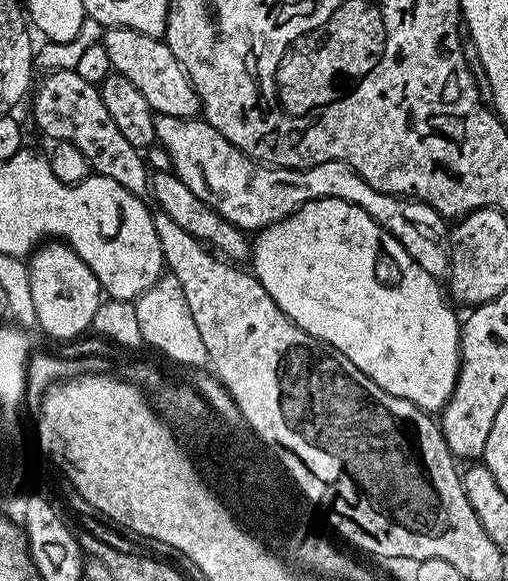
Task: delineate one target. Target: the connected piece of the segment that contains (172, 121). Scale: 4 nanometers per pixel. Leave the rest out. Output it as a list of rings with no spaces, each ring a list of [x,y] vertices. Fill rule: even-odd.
[[[156,116],[156,138],[159,147],[164,148],[166,154],[170,154],[171,171],[175,172],[178,178],[182,178],[182,182],[186,182],[186,186],[190,186],[190,190],[194,190],[194,194],[198,194],[198,198],[202,198],[202,202],[206,202],[206,206],[213,208],[222,219],[243,228],[249,234],[255,234],[262,228],[269,228],[274,222],[294,214],[306,202],[338,198],[342,202],[350,202],[366,210],[366,214],[370,214],[370,218],[374,218],[378,226],[385,228],[404,247],[406,254],[410,254],[410,258],[414,258],[414,262],[418,262],[418,266],[426,270],[426,274],[444,278],[450,271],[453,246],[449,225],[444,225],[447,224],[445,217],[440,216],[438,210],[434,210],[421,200],[413,200],[407,196],[391,196],[374,190],[374,186],[370,186],[346,162],[331,160],[318,162],[318,166],[309,168],[274,168],[270,164],[250,159],[242,150],[226,142],[226,138],[222,138],[222,134],[202,118]]]

